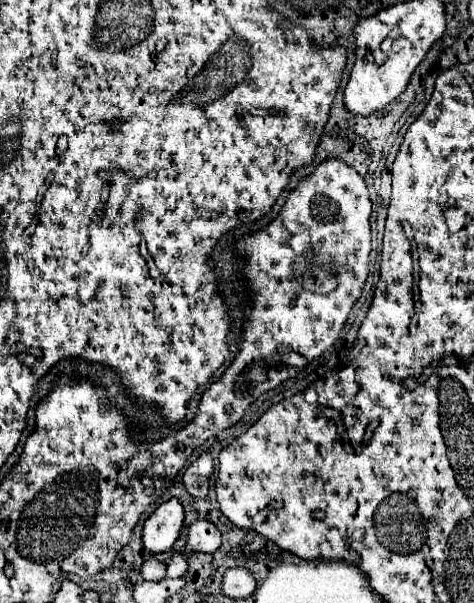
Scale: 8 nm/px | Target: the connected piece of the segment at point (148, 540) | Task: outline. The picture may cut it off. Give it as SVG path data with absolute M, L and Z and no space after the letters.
M177 498L163 502L147 520L143 528L143 546L145 550L159 554L167 552L179 538L183 526L183 506Z

